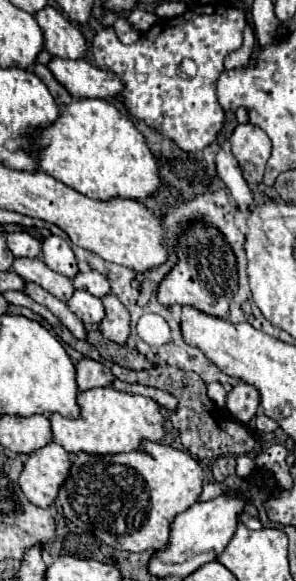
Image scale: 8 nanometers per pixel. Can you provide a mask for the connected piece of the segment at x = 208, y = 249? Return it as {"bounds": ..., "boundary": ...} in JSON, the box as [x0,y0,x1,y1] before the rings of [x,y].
{"bounds":[158,225,238,319],"boundary":[[[190,225],[186,229],[186,235],[180,237],[176,251],[180,263],[160,283],[158,301],[164,307],[190,305],[210,317],[228,319],[228,303],[232,299],[234,289],[238,289],[238,277],[234,253],[224,241],[224,237],[216,229],[208,229],[204,225]]]}

